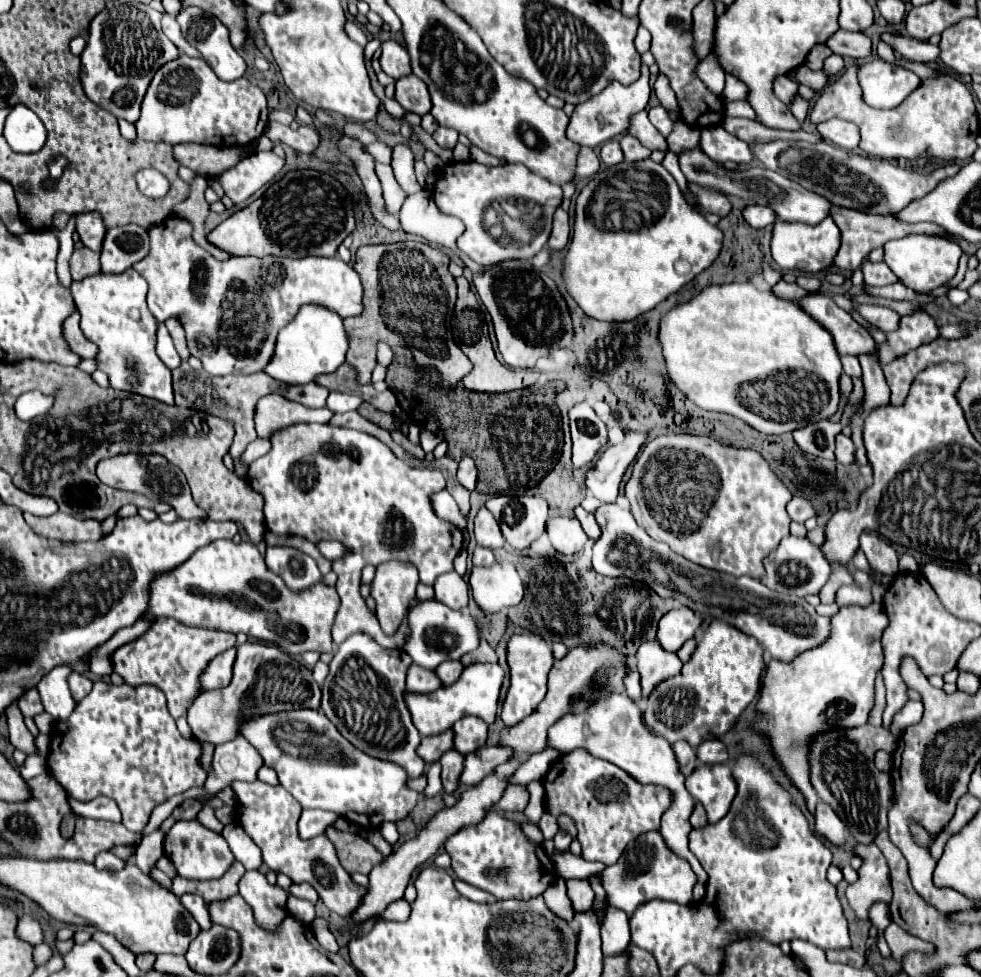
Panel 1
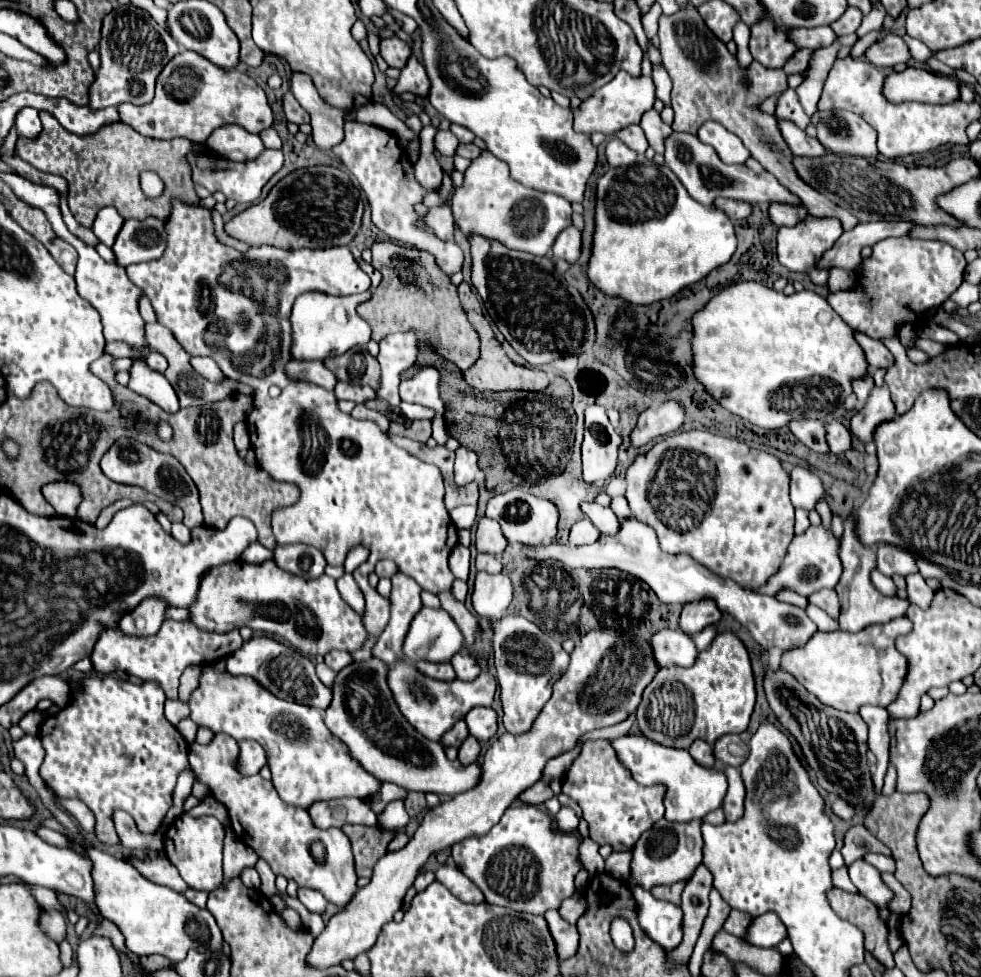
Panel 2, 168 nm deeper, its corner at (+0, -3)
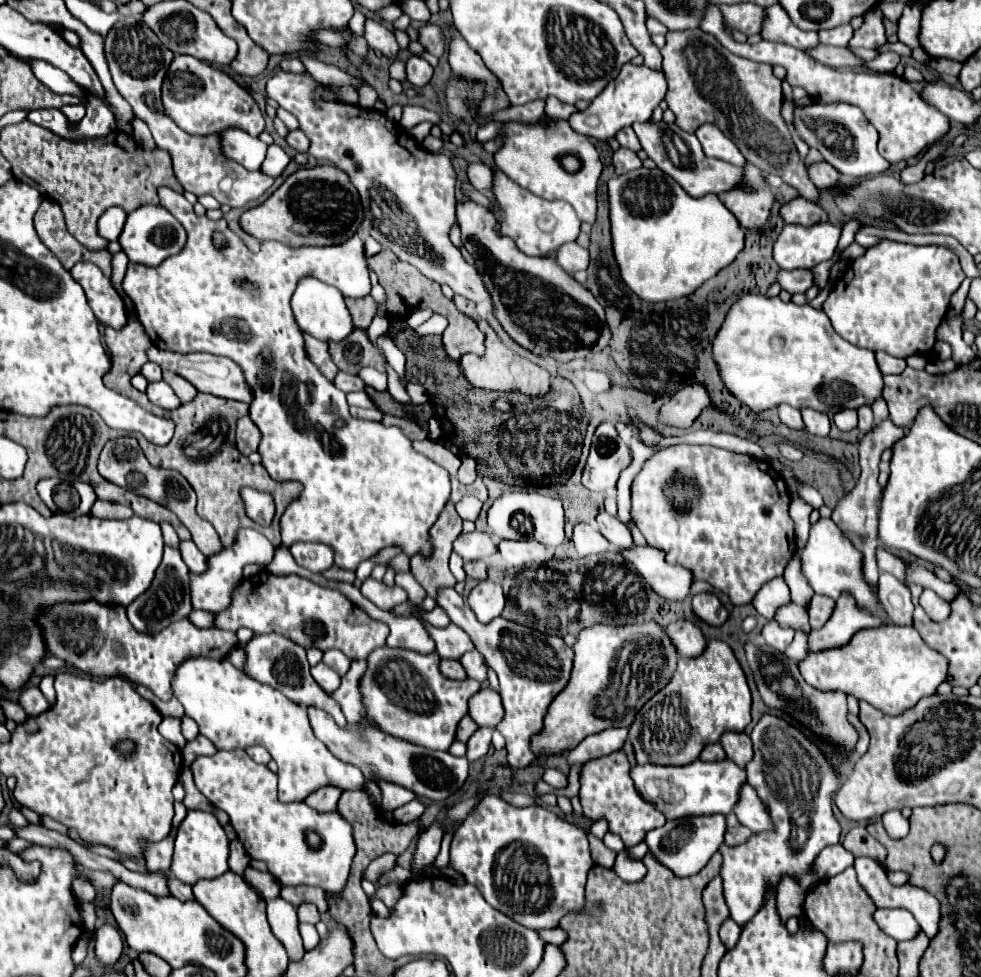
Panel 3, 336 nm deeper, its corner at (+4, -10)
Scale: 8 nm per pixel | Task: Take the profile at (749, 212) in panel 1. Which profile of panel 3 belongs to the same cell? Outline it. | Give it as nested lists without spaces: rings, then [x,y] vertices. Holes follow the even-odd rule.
[[[794,198],[790,202],[786,202],[782,208],[780,208],[780,216],[786,224],[800,224],[800,226],[814,226],[814,224],[820,224],[820,222],[826,222],[826,212],[804,200],[804,198]]]

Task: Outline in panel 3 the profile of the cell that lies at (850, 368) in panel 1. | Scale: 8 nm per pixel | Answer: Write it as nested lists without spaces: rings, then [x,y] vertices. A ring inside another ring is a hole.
[[[864,404],[864,406],[858,408],[858,428],[860,428],[862,432],[868,432],[868,430],[872,430],[872,426],[874,426],[872,410],[870,410],[868,404]]]

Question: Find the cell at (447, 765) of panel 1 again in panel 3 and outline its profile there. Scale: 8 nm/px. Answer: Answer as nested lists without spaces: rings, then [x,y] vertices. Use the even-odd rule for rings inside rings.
[[[476,730],[470,740],[466,742],[468,750],[466,750],[466,760],[468,762],[474,762],[478,758],[482,758],[488,748],[490,748],[490,742],[492,742],[492,730]]]

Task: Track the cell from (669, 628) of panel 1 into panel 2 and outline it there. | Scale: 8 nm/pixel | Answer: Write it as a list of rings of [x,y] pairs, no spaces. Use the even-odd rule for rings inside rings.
[[[700,599],[696,603],[684,605],[680,615],[680,629],[688,635],[694,635],[700,633],[706,625],[716,623],[720,617],[722,613],[716,603],[712,603],[712,599]]]

